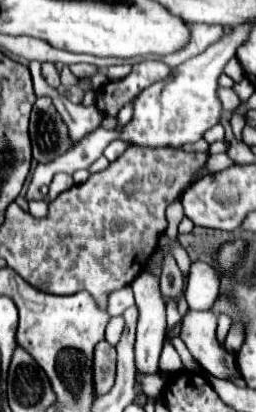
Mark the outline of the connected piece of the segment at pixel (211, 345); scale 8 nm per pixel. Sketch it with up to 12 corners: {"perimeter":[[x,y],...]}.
{"perimeter":[[188,310],[180,338],[206,372],[240,376],[216,340],[216,316]]}

